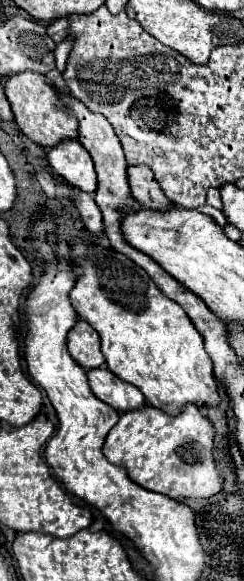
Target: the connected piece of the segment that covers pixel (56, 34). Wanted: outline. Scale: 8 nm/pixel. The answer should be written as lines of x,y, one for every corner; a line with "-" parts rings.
61,17
61,19
55,19
47,25
47,35
55,41
55,43
61,43
65,37
67,37
67,19

